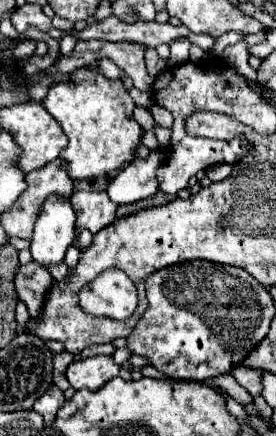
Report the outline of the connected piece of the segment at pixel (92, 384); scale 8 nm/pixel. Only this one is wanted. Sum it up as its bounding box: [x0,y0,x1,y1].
[66,356,122,390]

